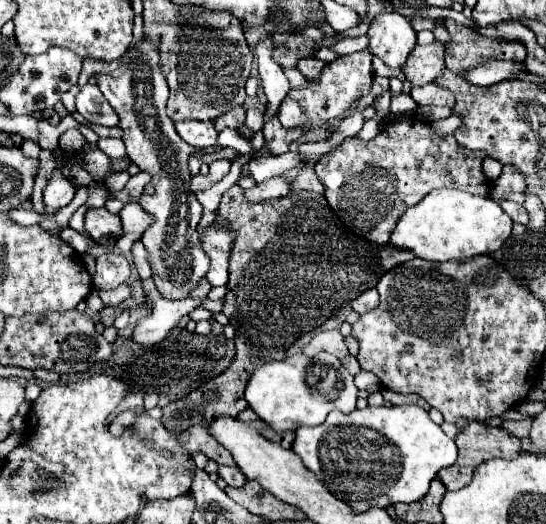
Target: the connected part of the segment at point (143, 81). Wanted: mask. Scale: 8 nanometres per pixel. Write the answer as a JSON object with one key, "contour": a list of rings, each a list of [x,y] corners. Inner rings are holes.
{"contour":[[[143,37],[121,59],[123,63],[113,73],[95,75],[97,87],[119,115],[129,159],[139,165],[141,171],[153,175],[151,183],[155,191],[143,193],[139,199],[139,205],[153,217],[153,223],[141,237],[149,253],[153,281],[165,299],[185,299],[209,269],[209,255],[203,251],[197,235],[203,209],[189,187],[191,173],[187,169],[187,159],[195,149],[177,135],[173,121],[165,113],[169,87],[159,65],[157,45]]]}

